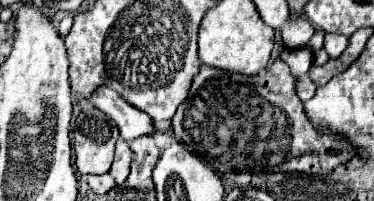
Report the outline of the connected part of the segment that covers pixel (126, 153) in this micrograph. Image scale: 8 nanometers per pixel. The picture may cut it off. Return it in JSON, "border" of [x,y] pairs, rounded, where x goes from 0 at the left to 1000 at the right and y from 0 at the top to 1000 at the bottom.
{"border":[[[318,697],[313,706],[313,746],[307,746],[302,836],[291,856],[313,896],[313,915],[324,915],[345,876],[345,826],[350,826],[350,746],[345,746],[345,716],[334,697]]]}

